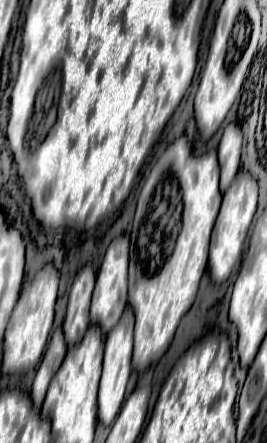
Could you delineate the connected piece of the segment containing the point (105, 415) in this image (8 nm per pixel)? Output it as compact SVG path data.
M128 306L120 318L120 322L110 330L106 336L106 348L104 348L104 370L100 380L100 394L98 394L98 420L104 426L112 426L126 396L126 386L132 374L132 346L134 346L134 312Z

